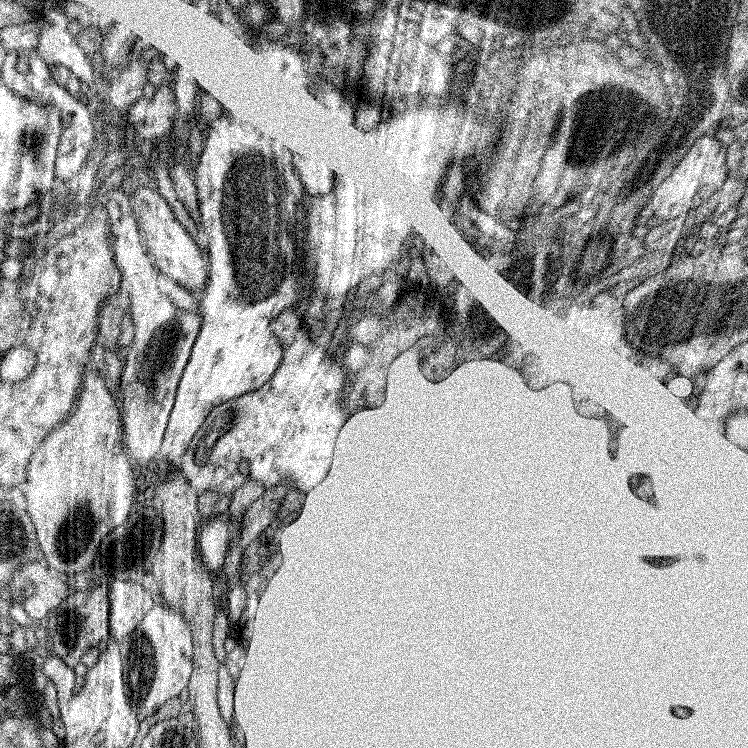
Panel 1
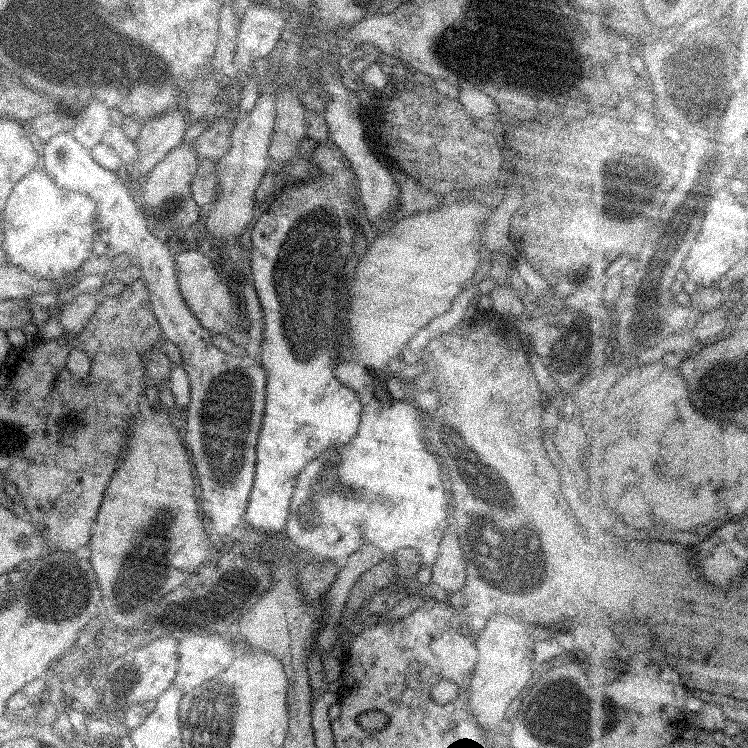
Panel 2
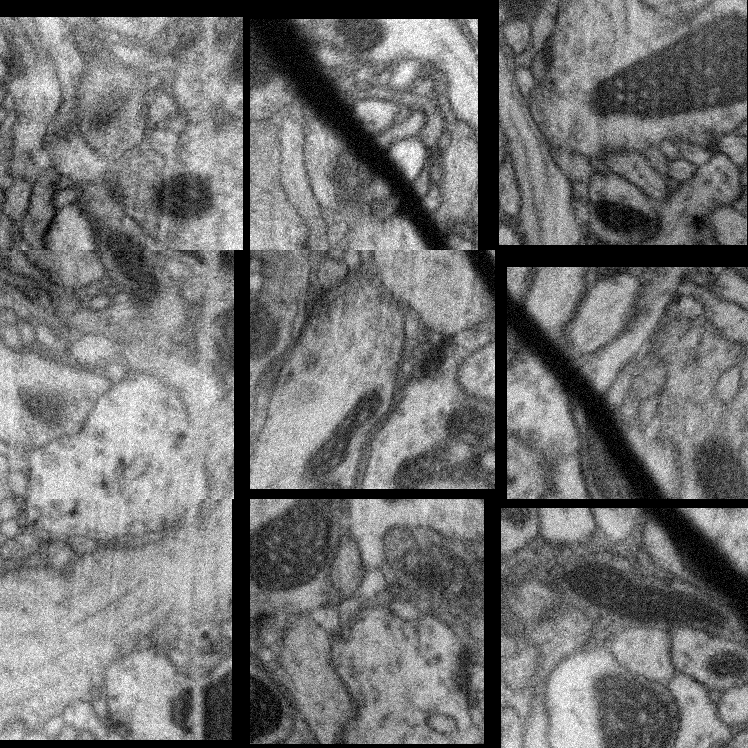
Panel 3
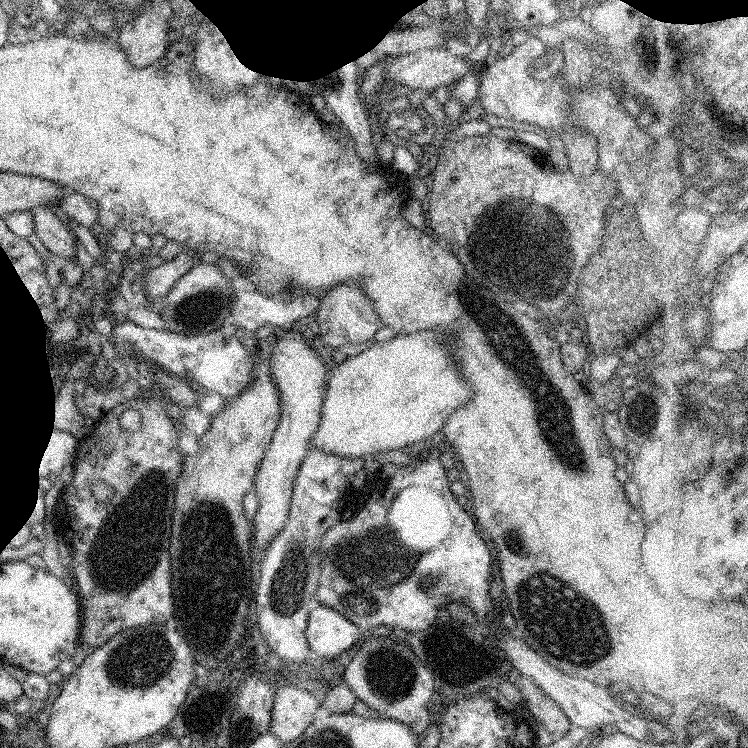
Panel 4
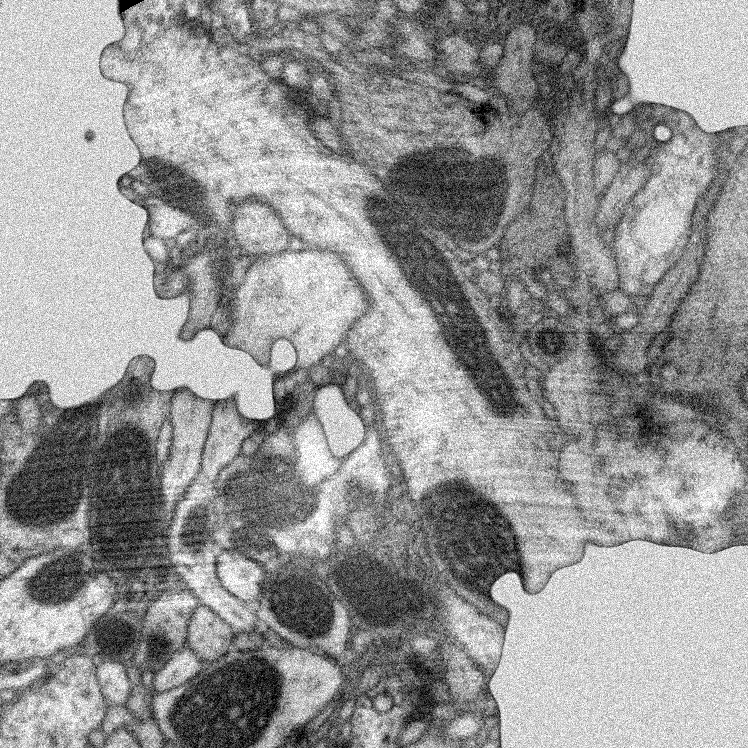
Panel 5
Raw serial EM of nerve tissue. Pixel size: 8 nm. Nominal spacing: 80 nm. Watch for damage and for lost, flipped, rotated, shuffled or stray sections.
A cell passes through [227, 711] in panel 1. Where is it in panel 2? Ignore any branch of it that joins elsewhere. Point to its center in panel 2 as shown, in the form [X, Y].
[321, 728]

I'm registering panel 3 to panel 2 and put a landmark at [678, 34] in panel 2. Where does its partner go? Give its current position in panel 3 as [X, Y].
[121, 53]

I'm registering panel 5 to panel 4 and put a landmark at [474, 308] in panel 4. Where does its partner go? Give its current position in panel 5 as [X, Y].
[395, 232]

